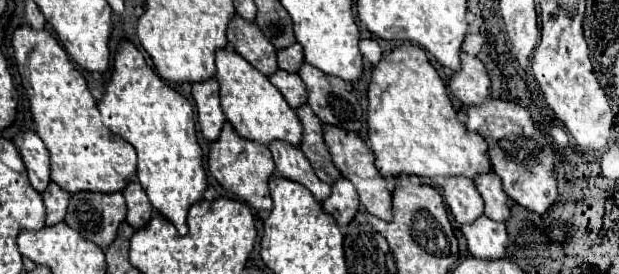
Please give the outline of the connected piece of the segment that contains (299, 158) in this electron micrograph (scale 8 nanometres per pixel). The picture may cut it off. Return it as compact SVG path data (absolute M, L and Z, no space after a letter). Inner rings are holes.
M272 142L268 148L270 148L272 158L274 158L274 162L276 162L276 172L278 172L280 176L304 184L304 186L312 192L312 196L314 196L318 202L322 202L324 198L328 198L328 194L330 194L330 184L322 182L322 180L314 174L314 170L312 170L308 158L302 154L300 148L290 146L290 144L286 144L286 142Z

